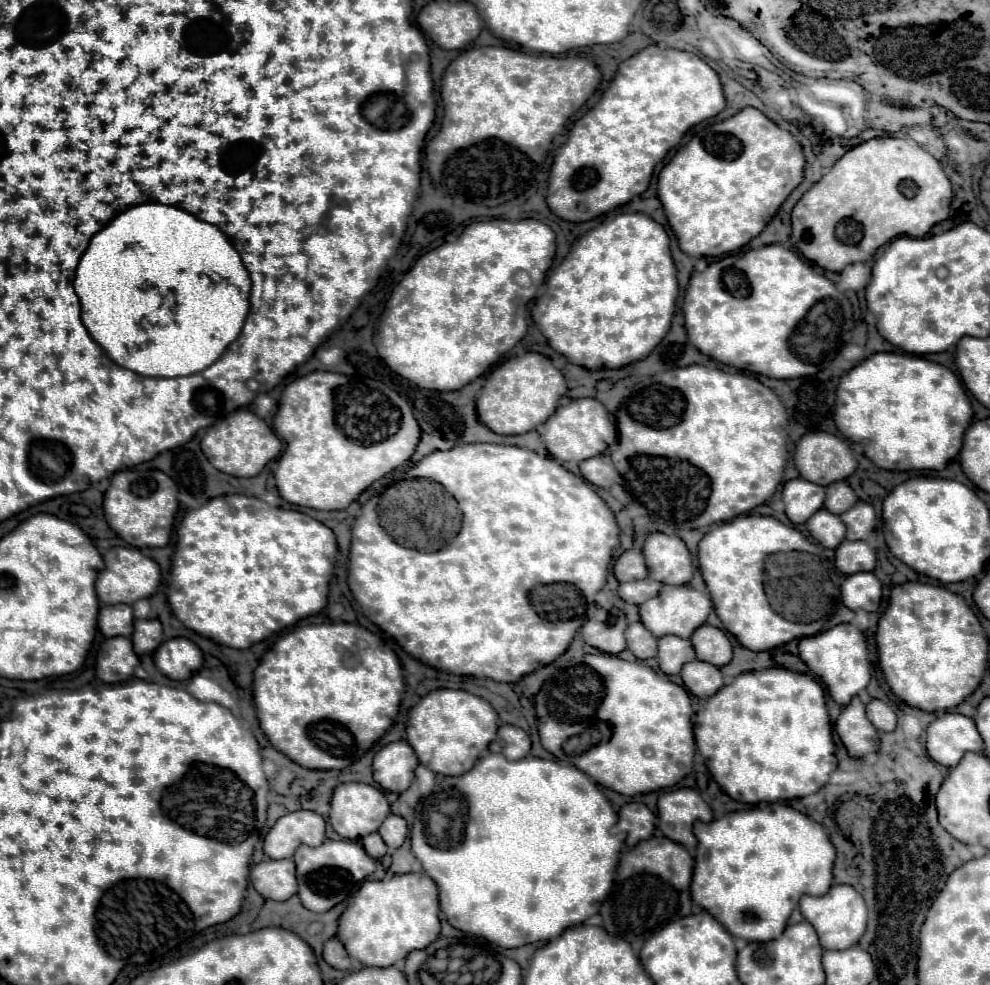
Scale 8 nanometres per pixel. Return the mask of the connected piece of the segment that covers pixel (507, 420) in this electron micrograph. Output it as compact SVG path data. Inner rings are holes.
M528 352L524 356L510 358L498 364L476 400L478 418L496 434L524 434L548 420L558 406L558 400L566 394L566 380L550 358Z

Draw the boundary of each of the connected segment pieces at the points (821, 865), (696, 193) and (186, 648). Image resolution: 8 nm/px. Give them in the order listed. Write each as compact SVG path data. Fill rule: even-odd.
M760 803L760 806L748 810L730 812L708 824L697 821L694 834L698 838L698 846L692 900L716 916L716 920L720 920L720 924L724 924L724 928L728 928L728 932L736 938L744 938L748 942L768 942L780 938L792 910L800 902L800 896L822 896L832 886L836 848L824 826L785 803Z
M752 106L698 132L658 174L658 198L670 228L678 236L680 250L688 256L722 256L746 246L764 230L790 192L804 180L804 164L806 158L800 142Z
M170 638L154 652L156 668L172 680L188 680L202 668L202 650L188 638Z

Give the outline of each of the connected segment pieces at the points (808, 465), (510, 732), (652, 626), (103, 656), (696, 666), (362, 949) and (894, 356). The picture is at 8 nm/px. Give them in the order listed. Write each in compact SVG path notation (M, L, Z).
M828 432L802 436L796 444L794 464L802 478L820 486L846 480L858 466L848 442Z
M504 724L498 728L498 738L490 744L490 752L500 752L508 760L522 760L530 754L530 736L518 728Z
M662 586L658 596L654 596L652 600L646 600L644 604L640 604L642 624L656 638L666 636L666 634L674 634L674 636L680 636L680 638L690 638L692 632L706 622L710 612L712 612L710 596L698 592L690 586Z
M124 636L108 638L98 652L96 674L106 684L118 684L130 678L138 664L140 660L132 648L130 638L124 638Z
M702 660L684 664L680 676L684 680L684 686L698 698L710 698L724 686L720 668L712 664L704 664Z
M424 872L400 874L400 876L392 876L390 880L380 880L380 882L370 880L360 886L360 890L354 894L352 904L340 916L338 938L346 946L346 952L352 958L360 960L364 966L392 966L398 960L406 958L412 950L428 948L440 936L438 912L440 912L440 906L438 906L436 882Z
M878 352L862 360L840 378L836 388L834 422L842 436L864 448L864 454L884 470L944 470L962 448L964 430L972 420L968 394L946 366L912 354Z

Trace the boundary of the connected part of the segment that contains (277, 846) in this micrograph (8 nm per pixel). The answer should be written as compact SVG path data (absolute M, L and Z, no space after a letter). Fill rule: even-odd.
M298 810L276 820L264 838L264 852L274 858L292 858L300 844L320 846L324 842L324 818L310 810Z

